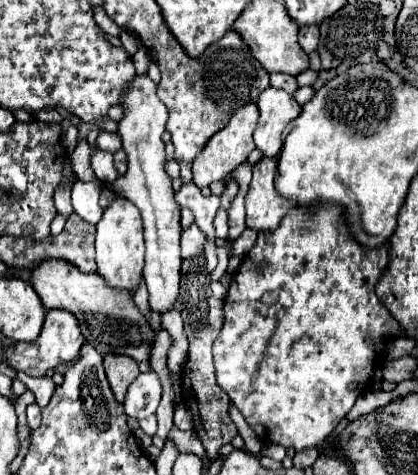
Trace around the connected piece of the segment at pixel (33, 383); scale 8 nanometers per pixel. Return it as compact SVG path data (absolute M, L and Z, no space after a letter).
M17 373L17 379L21 379L29 387L29 391L35 393L39 407L45 407L51 401L51 395L55 391L55 383L51 377L29 377L25 373Z

